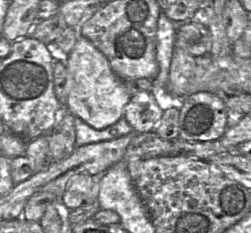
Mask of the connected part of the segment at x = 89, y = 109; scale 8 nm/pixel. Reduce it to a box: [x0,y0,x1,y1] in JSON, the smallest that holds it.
[64,35,132,129]

